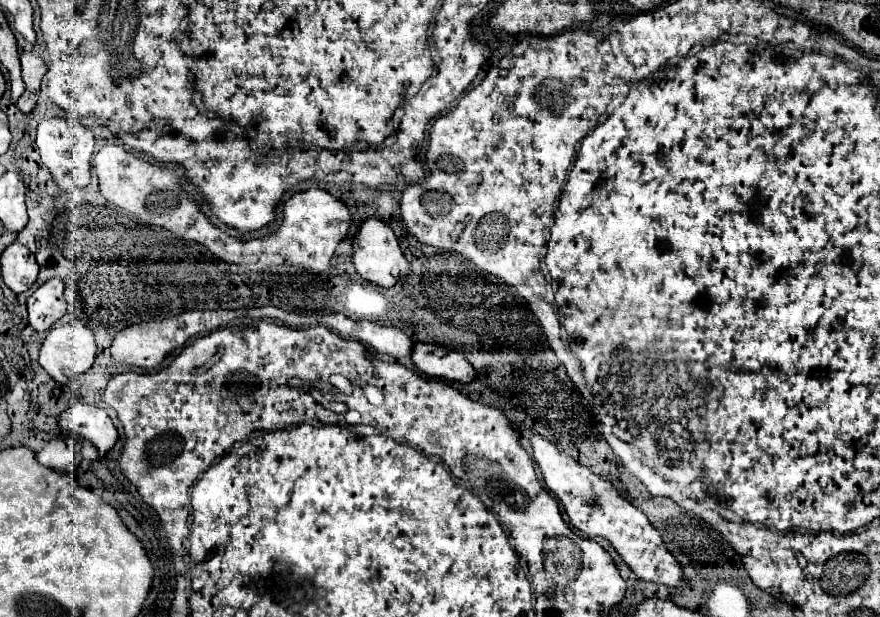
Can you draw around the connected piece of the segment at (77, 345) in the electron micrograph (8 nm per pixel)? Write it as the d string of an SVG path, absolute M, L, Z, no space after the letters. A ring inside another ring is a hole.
M72 320L70 324L52 328L40 348L40 366L48 372L48 376L58 384L70 384L80 374L84 374L96 360L96 342L92 330L82 320Z

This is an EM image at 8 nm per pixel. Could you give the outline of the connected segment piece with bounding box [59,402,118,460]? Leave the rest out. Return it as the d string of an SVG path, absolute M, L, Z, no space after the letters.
M78 402L70 406L59 419L59 426L68 433L90 440L98 450L98 460L106 458L118 442L118 430L108 414L90 404Z

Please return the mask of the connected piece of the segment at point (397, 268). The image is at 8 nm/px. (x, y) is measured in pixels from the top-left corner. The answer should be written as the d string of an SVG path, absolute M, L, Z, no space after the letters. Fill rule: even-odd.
M366 220L360 228L360 234L356 236L356 252L352 254L352 262L356 266L356 272L372 284L378 284L382 288L392 288L396 282L406 278L410 274L410 264L404 258L400 244L396 240L396 234L386 226L382 220Z

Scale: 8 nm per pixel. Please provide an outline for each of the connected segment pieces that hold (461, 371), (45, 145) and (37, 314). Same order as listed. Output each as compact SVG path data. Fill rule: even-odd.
M416 344L410 358L424 374L434 378L468 384L478 376L476 368L466 362L462 352L438 344Z
M52 118L52 120L44 120L38 126L38 136L36 136L36 144L40 148L40 160L42 164L50 170L54 182L58 184L60 190L64 192L76 192L84 186L88 186L90 182L90 160L94 154L94 134L80 126L80 124L68 124L62 118Z
M52 278L28 298L28 322L36 332L44 332L66 314L66 308L64 282Z

